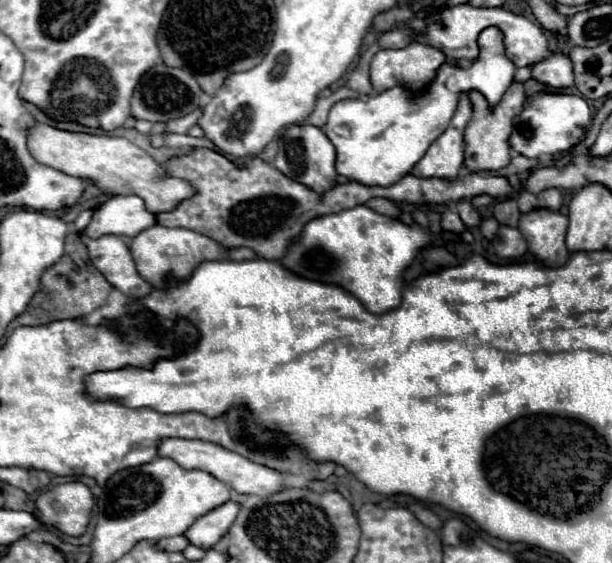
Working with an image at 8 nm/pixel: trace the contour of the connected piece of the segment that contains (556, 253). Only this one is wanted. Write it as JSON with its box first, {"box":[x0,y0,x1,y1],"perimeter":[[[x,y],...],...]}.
{"box":[518,210,568,266],"perimeter":[[[532,210],[520,216],[518,230],[528,242],[528,250],[546,266],[562,266],[568,260],[564,244],[568,218],[554,210]]]}

